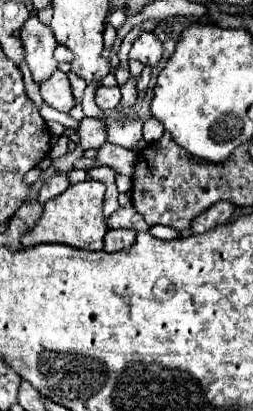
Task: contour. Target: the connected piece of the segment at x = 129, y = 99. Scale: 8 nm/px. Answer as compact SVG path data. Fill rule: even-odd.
M129 76L129 80L127 80L123 86L119 86L119 88L121 88L121 94L123 94L119 110L127 110L129 106L133 106L133 104L135 104L135 100L137 100L135 84L137 84L137 78L135 78L135 76Z

